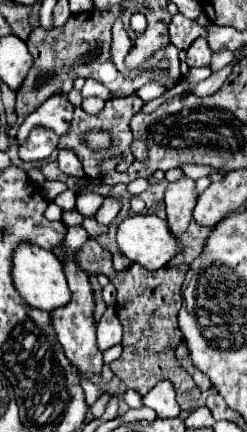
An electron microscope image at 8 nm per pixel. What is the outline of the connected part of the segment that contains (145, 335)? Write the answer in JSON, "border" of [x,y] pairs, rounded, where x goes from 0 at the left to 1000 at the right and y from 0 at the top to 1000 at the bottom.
{"border":[[[364,553],[340,563],[340,572],[308,586],[308,613],[348,632],[348,637],[381,637],[381,632],[421,632],[445,641],[445,655],[478,669],[478,692],[470,692],[470,725],[486,734],[494,762],[502,762],[502,780],[494,780],[494,822],[445,840],[445,854],[470,873],[486,873],[486,882],[510,887],[510,896],[551,900],[567,914],[591,914],[640,882],[688,882],[713,900],[713,928],[729,938],[737,951],[753,947],[785,947],[794,928],[810,924],[810,900],[794,896],[785,877],[761,868],[761,859],[721,840],[713,831],[713,799],[737,794],[737,775],[721,762],[721,720],[737,711],[737,650],[745,637],[761,627],[761,613],[721,613],[721,618],[664,618],[640,627],[591,627],[575,613],[534,609],[510,627],[470,632],[453,623],[453,586],[437,576],[421,576],[397,558]]]}

